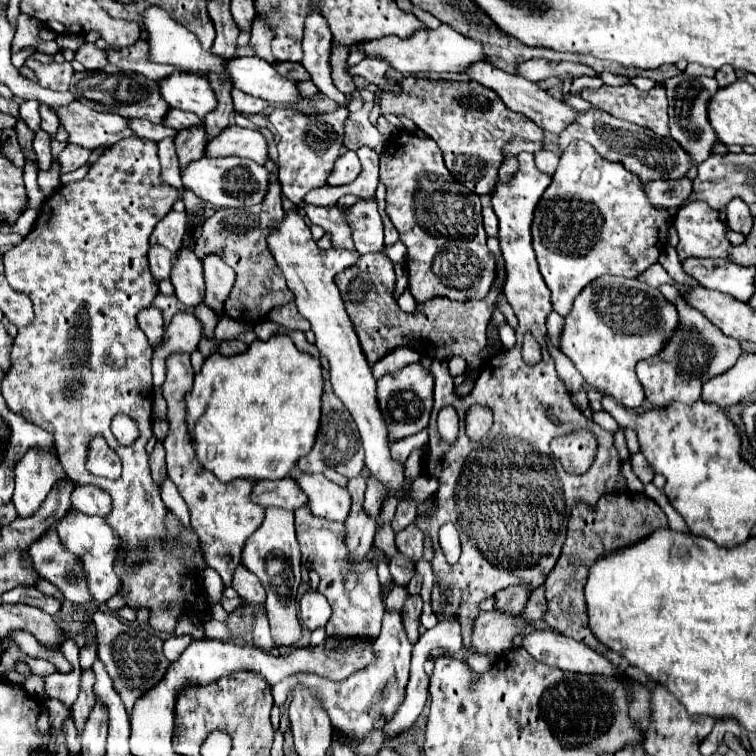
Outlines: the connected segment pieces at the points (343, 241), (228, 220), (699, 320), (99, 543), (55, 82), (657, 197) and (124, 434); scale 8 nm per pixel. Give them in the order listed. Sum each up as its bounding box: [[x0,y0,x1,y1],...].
[[304,205,354,251],[194,157,292,323],[636,301,742,407],[56,509,120,603],[26,57,74,91],[644,179,692,209],[112,415,138,445]]

